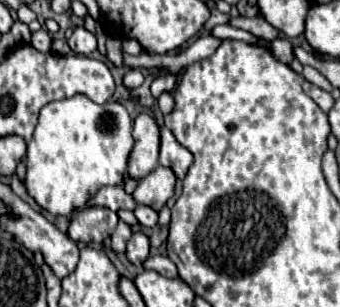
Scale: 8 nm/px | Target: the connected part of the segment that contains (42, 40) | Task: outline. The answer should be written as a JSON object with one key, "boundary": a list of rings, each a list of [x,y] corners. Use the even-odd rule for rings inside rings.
{"boundary":[[[41,29],[41,31],[33,33],[31,45],[33,45],[35,49],[39,49],[41,53],[47,53],[47,51],[51,51],[51,35],[47,33],[47,29]]]}

